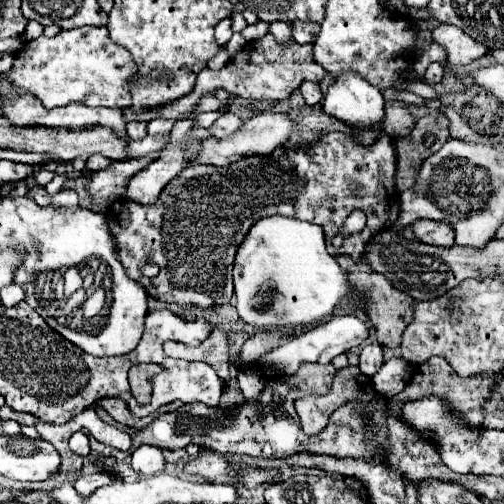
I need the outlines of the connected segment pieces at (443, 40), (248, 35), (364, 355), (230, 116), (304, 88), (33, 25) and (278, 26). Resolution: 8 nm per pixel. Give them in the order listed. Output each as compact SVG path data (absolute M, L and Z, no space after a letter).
M441 24L439 28L433 28L431 34L433 34L433 42L443 46L443 50L447 54L447 62L453 66L469 64L469 62L473 62L481 56L487 56L491 52L485 44L475 42L457 26Z
M259 21L256 24L248 25L241 31L241 35L247 42L255 41L267 34L267 24L263 21Z
M371 342L371 344L367 344L367 346L363 348L363 352L361 352L359 368L361 368L361 372L363 372L365 376L373 376L383 362L385 362L385 360L383 360L383 348L381 348L381 344Z
M225 112L225 114L221 114L221 116L211 124L209 130L211 130L213 136L217 136L217 138L225 138L225 136L237 132L241 126L243 126L243 120L241 120L237 114L233 114L233 112Z
M303 82L301 84L301 94L303 94L303 98L305 98L305 102L309 106L317 106L321 102L321 98L323 98L321 88L319 88L317 82Z
M29 20L23 33L23 36L25 37L26 41L29 42L41 36L43 33L43 29L43 25L41 25L37 21Z
M271 22L269 24L269 32L275 36L277 42L281 44L287 44L289 38L291 38L291 28L287 22Z

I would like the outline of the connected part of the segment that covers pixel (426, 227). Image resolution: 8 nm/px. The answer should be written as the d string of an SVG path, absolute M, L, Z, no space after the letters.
M417 220L413 224L415 238L433 244L433 246L453 246L453 228L447 222L437 222L437 220Z

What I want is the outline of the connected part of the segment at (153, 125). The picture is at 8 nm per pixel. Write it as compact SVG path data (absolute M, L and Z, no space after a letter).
M151 120L147 124L147 132L151 136L157 136L157 134L169 134L171 132L171 122L169 120Z

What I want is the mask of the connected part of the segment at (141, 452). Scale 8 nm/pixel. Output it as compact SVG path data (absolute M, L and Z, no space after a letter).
M141 446L131 456L133 470L137 474L161 474L165 470L163 452L155 446Z

